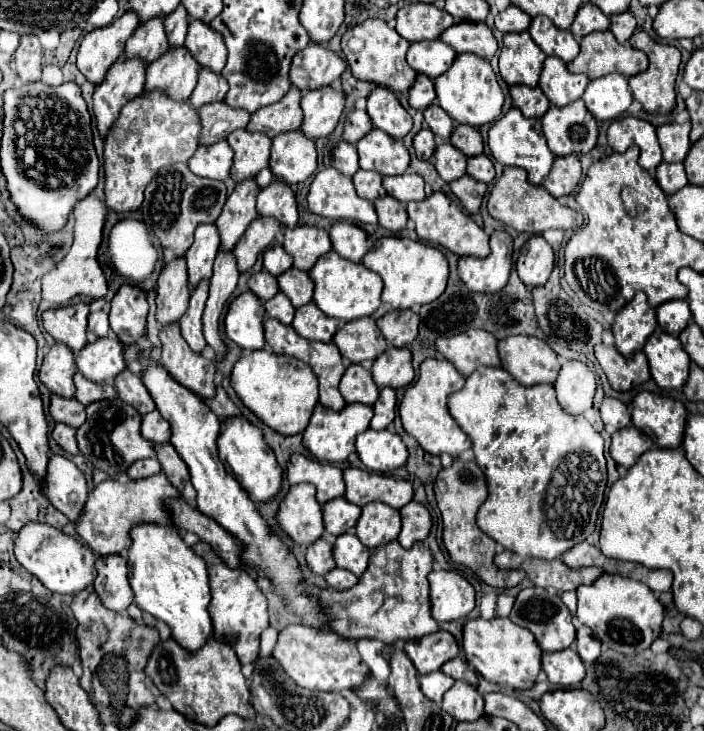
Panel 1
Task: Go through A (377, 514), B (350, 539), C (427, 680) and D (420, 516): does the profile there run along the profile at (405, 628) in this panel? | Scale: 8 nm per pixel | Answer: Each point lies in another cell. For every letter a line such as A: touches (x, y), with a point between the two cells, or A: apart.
A: touches (384, 544)
B: touches (367, 563)
C: apart
D: touches (410, 546)

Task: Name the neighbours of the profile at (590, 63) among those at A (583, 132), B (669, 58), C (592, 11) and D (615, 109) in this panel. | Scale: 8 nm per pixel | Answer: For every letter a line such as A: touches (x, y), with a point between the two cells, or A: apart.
A: apart
B: touches (644, 53)
C: touches (594, 31)
D: touches (610, 73)

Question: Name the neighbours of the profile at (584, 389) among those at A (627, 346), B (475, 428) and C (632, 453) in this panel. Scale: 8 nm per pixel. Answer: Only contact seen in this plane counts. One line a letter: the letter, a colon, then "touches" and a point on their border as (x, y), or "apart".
A: apart
B: touches (558, 402)
C: apart

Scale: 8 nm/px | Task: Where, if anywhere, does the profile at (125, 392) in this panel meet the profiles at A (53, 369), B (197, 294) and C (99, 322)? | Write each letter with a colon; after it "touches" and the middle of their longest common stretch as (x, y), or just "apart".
A: apart
B: apart
C: apart

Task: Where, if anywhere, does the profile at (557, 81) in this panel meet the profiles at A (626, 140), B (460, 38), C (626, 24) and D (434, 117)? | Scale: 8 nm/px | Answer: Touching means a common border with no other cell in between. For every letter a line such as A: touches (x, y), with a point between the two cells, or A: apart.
A: apart
B: apart
C: apart
D: apart

